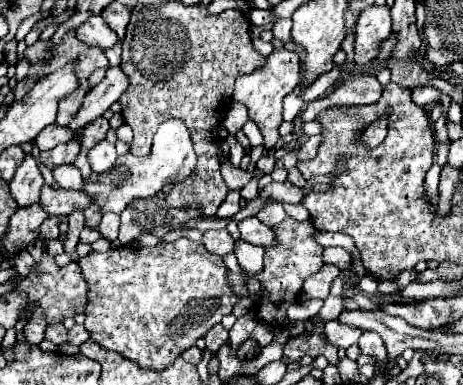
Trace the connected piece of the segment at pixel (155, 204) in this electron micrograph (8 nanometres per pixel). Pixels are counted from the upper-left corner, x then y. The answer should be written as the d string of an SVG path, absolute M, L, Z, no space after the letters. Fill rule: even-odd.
M151 196L151 198L139 198L127 206L121 214L121 230L119 230L119 242L123 246L137 240L143 232L165 236L175 224L187 222L189 218L203 218L199 214L199 206L189 206L183 210L167 206L165 198Z

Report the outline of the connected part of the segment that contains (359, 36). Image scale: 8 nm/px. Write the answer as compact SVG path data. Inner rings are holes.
M369 6L357 18L355 28L355 64L369 64L377 58L381 42L391 34L391 16L387 6Z

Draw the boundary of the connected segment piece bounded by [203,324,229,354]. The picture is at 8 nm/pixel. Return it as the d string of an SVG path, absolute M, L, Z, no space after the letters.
M215 324L203 338L207 342L207 350L215 354L219 350L219 346L229 338L229 334L227 334L227 330L221 324Z

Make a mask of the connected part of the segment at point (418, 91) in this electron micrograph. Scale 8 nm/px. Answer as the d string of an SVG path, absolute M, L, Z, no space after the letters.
M415 88L413 90L413 102L417 104L433 104L439 100L439 96L441 92L435 88Z

